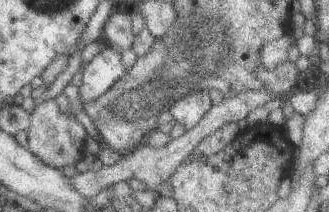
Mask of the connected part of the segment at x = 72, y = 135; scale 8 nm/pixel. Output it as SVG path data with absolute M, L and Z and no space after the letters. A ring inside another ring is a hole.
M54 99L43 100L29 114L27 126L27 152L31 152L41 164L55 169L72 167L85 152L85 128L69 112L60 112Z

